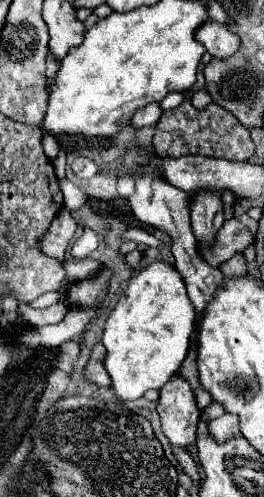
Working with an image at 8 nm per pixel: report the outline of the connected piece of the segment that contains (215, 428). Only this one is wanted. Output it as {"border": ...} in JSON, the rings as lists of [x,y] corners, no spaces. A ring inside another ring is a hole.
{"border":[[[225,413],[223,417],[217,417],[209,423],[209,431],[217,441],[227,441],[233,437],[241,437],[241,427],[237,423],[237,415]]]}

